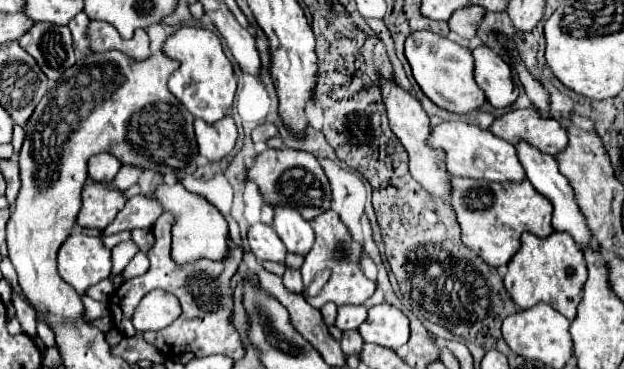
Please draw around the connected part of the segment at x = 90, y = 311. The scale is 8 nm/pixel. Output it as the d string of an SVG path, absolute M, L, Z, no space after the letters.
M83 296L83 304L85 304L85 318L89 318L89 320L97 320L97 318L101 318L101 316L105 316L105 314L109 314L109 308L107 308L107 304L101 304L101 302L95 302L93 298L89 298L89 296Z

